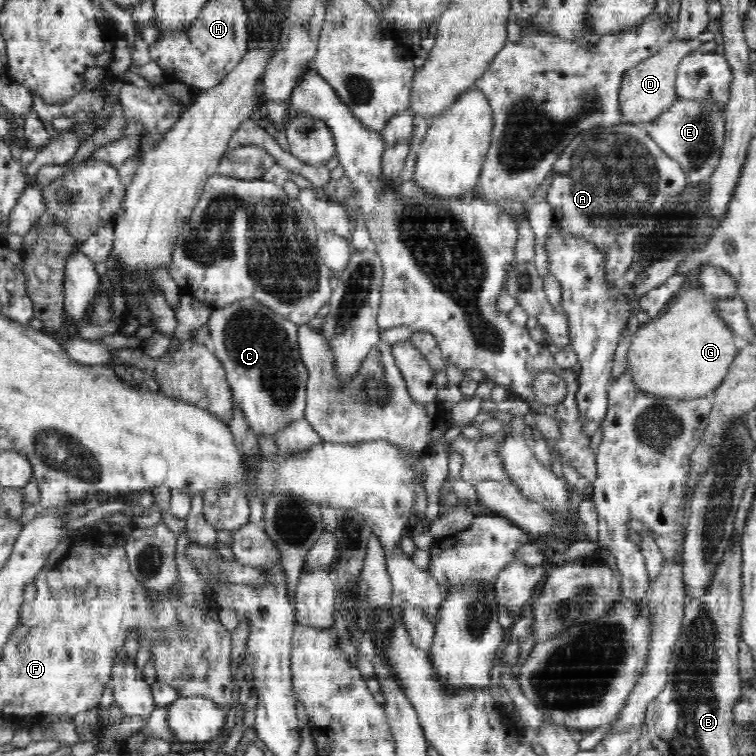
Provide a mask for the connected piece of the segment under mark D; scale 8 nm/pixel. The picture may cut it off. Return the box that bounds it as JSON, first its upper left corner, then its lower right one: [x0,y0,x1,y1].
[618,37,702,125]

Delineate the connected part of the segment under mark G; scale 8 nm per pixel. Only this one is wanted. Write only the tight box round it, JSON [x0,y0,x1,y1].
[628,277,739,401]

